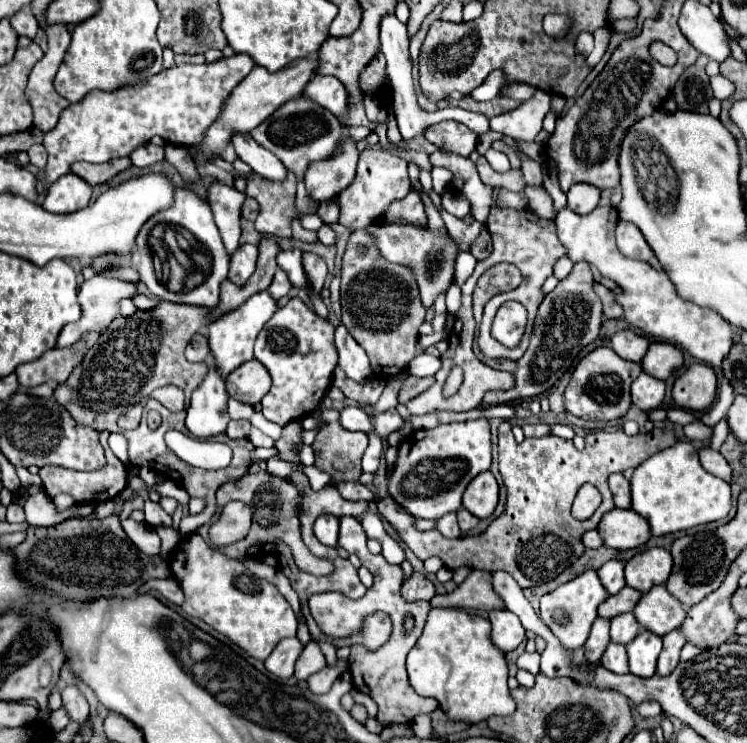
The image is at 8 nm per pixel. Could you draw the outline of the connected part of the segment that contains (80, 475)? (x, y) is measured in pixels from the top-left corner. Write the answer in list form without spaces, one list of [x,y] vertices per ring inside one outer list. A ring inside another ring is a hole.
[[[102,431],[100,433],[100,441],[102,441],[102,447],[106,451],[106,465],[98,471],[74,471],[74,469],[66,469],[66,467],[54,467],[54,465],[48,465],[48,467],[42,467],[40,469],[40,477],[42,477],[42,483],[44,483],[44,489],[50,497],[56,497],[58,493],[68,493],[72,495],[78,503],[104,503],[104,501],[110,501],[114,499],[126,485],[128,485],[128,469],[126,465],[110,451],[108,445],[108,437],[110,433],[108,431]]]

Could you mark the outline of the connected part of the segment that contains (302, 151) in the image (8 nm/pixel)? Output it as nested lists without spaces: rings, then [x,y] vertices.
[[[298,97],[298,99],[284,103],[280,109],[276,109],[276,113],[272,113],[272,117],[268,117],[268,121],[262,121],[256,129],[252,129],[250,135],[262,147],[272,151],[284,163],[284,167],[288,167],[292,173],[296,173],[296,177],[298,177],[296,209],[300,215],[312,215],[312,213],[316,213],[318,207],[316,207],[316,201],[308,197],[304,181],[302,181],[306,167],[312,161],[332,157],[332,153],[336,153],[336,149],[340,145],[340,137],[344,137],[344,133],[350,133],[350,137],[356,137],[356,141],[360,141],[360,139],[368,137],[372,133],[372,129],[340,125],[338,119],[332,113],[328,113],[324,107],[316,105],[314,101],[308,101],[306,97]]]

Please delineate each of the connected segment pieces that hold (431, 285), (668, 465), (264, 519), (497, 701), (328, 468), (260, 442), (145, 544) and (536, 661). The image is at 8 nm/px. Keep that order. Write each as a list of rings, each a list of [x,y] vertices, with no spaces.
[[[372,223],[368,227],[368,233],[376,239],[378,251],[386,261],[398,263],[398,265],[404,265],[404,267],[412,269],[420,292],[420,299],[422,299],[422,305],[426,309],[434,305],[434,301],[438,299],[440,293],[448,291],[448,287],[454,281],[456,255],[460,253],[458,243],[450,235],[442,235],[442,233],[436,233],[436,231],[428,229],[428,227],[408,225],[408,223],[390,223],[390,225]]]
[[[676,443],[652,455],[634,469],[630,483],[632,509],[650,523],[652,535],[668,535],[712,523],[724,519],[730,511],[730,485],[704,471],[698,453],[690,443]]]
[[[260,471],[260,473],[254,473],[254,475],[246,473],[244,479],[232,481],[228,485],[220,487],[220,491],[216,493],[218,509],[222,509],[222,505],[232,501],[232,499],[244,501],[254,509],[254,521],[252,521],[250,535],[246,535],[238,543],[222,547],[224,555],[228,555],[232,559],[244,559],[244,557],[262,559],[266,555],[274,555],[276,553],[276,549],[274,549],[274,541],[276,539],[284,539],[286,545],[292,549],[296,565],[302,571],[306,571],[310,575],[330,575],[330,573],[334,573],[334,563],[330,559],[326,561],[326,559],[320,559],[320,557],[312,555],[310,549],[304,545],[304,541],[300,537],[300,523],[298,523],[298,517],[296,517],[296,505],[300,505],[300,497],[298,495],[300,493],[296,493],[296,487],[292,485],[292,481],[276,479],[266,471]]]
[[[432,609],[426,621],[426,627],[418,639],[418,645],[408,653],[408,677],[418,695],[434,697],[438,707],[450,721],[462,723],[480,723],[488,717],[506,717],[512,715],[516,703],[506,685],[508,665],[500,651],[490,641],[490,621],[478,615],[472,615],[464,609]]]
[[[322,409],[322,429],[312,445],[316,451],[316,467],[330,473],[334,483],[358,481],[362,467],[360,459],[368,447],[368,435],[348,431],[340,425],[340,411]]]
[[[252,427],[250,429],[250,441],[256,445],[256,447],[272,447],[274,445],[274,439],[272,437],[268,437],[268,435],[264,435],[260,429],[256,429],[256,427]]]
[[[122,519],[122,529],[126,531],[128,539],[145,555],[160,554],[161,540],[156,531],[148,523],[136,523],[134,519]]]
[[[522,653],[518,657],[518,669],[524,669],[532,675],[538,673],[538,665],[540,665],[540,655],[538,653]]]

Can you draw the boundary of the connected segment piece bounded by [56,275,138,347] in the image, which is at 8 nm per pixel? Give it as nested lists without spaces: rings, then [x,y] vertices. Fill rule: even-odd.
[[[94,275],[92,279],[84,281],[80,291],[78,291],[78,303],[82,307],[82,319],[76,321],[76,323],[68,323],[60,337],[58,337],[58,345],[56,347],[64,347],[64,345],[72,345],[76,343],[84,333],[90,333],[90,331],[104,331],[108,329],[108,325],[118,317],[118,311],[120,311],[120,301],[122,299],[134,299],[138,295],[138,289],[134,283],[126,283],[126,281],[120,281],[120,279],[110,279],[110,277],[102,277],[102,275]]]

